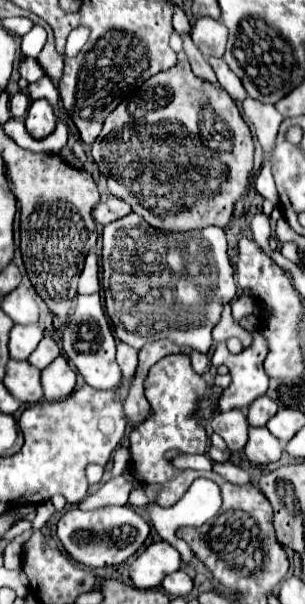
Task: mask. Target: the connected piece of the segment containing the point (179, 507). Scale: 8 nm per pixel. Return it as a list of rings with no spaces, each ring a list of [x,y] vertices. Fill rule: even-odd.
[[[195,479],[193,485],[189,487],[189,491],[187,491],[175,505],[163,509],[163,507],[159,507],[159,505],[155,505],[155,503],[149,503],[149,505],[145,505],[143,509],[145,509],[147,517],[149,517],[149,521],[153,523],[153,527],[157,529],[159,537],[161,537],[163,541],[171,543],[173,547],[177,547],[177,551],[181,553],[181,559],[183,559],[185,563],[191,563],[191,559],[195,557],[195,553],[191,551],[191,547],[189,547],[185,541],[181,541],[179,537],[175,537],[175,531],[181,527],[202,526],[208,520],[208,516],[209,520],[216,517],[217,511],[221,509],[221,491],[219,491],[219,487],[217,487],[213,481],[209,481],[209,479]]]

